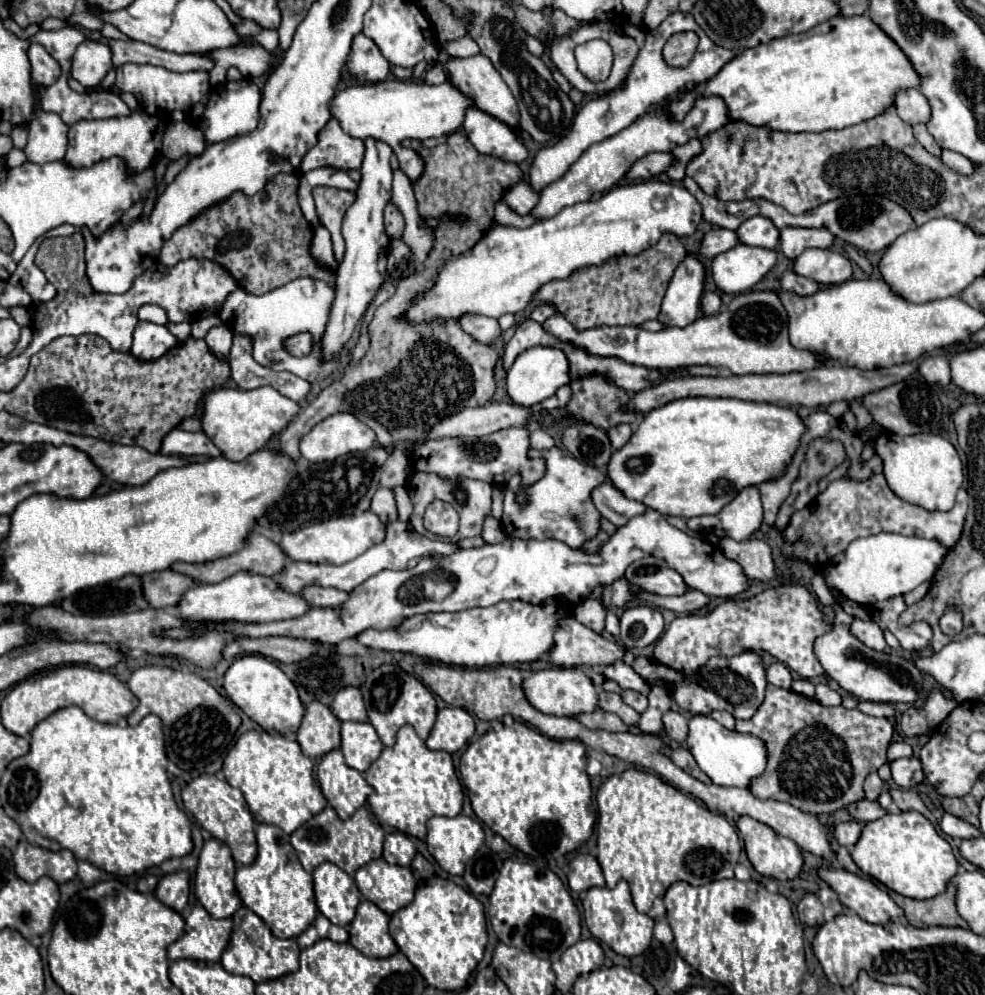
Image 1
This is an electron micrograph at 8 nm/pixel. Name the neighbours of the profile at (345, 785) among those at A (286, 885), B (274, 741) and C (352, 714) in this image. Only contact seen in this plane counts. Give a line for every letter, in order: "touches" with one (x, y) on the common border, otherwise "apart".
A: apart
B: touches (319, 785)
C: apart

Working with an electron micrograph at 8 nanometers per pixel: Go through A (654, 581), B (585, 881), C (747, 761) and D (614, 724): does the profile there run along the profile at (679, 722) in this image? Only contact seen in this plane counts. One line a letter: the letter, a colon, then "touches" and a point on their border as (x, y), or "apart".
A: apart
B: apart
C: touches (688, 730)
D: apart

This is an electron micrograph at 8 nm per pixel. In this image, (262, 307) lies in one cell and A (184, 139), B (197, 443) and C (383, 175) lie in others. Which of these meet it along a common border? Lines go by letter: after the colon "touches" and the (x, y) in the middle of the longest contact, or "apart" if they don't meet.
A: apart
B: apart
C: touches (325, 323)

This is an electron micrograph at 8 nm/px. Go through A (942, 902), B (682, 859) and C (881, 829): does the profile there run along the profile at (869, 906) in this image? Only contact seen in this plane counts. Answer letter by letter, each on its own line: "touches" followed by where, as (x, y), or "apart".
A: touches (897, 904)
B: apart
C: touches (879, 884)

